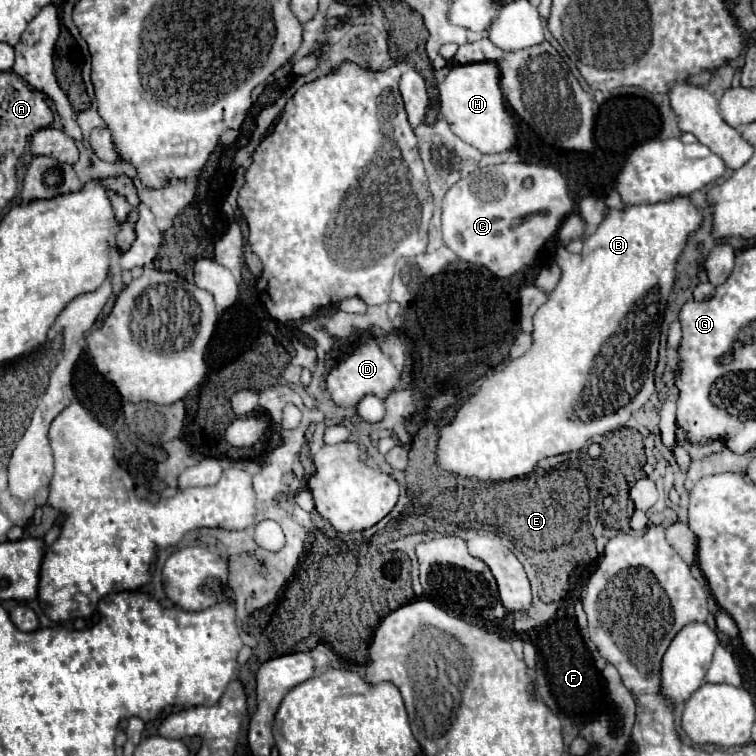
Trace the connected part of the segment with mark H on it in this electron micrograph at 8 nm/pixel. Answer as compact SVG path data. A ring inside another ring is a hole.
M491 62L457 64L449 70L445 82L439 84L441 114L449 122L451 130L467 144L475 146L483 154L509 152L517 144L515 120L505 104L499 88L499 72Z

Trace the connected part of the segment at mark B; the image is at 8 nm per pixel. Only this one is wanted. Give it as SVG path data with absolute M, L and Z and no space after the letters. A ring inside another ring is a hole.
M677 196L659 204L639 204L639 206L625 206L621 210L615 208L607 208L605 212L605 220L595 228L595 232L585 238L583 242L583 250L579 254L571 254L565 248L557 250L557 264L563 270L563 276L557 284L557 288L549 294L549 300L537 310L535 318L533 318L533 346L529 352L525 352L521 358L509 360L501 370L493 372L483 386L479 388L477 394L473 394L459 410L455 420L445 426L441 430L441 438L439 438L439 446L437 446L437 456L439 456L439 466L447 472L459 474L459 476L475 476L481 480L511 480L517 476L525 476L527 472L531 472L537 462L541 458L547 456L557 456L563 452L573 452L573 450L581 450L585 446L585 442L593 436L603 436L607 432L613 432L621 426L627 424L627 420L631 418L631 414L641 408L651 394L655 392L655 382L653 382L653 372L657 366L657 348L659 348L659 330L661 330L661 322L663 322L663 312L665 312L665 302L671 294L671 288L675 284L675 266L679 256L683 254L687 240L691 234L695 234L703 224L703 212L701 208L689 198L689 196ZM587 382L595 382L595 390L591 390L587 386Z

